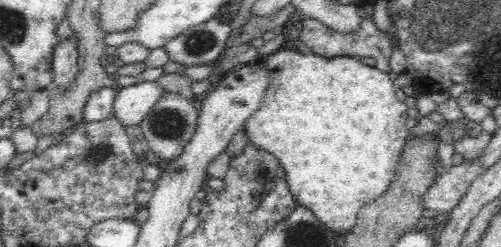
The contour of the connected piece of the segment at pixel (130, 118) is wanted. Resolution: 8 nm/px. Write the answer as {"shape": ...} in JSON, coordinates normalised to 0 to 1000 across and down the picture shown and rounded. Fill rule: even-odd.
{"shape":[[[285,324],[240,356],[228,405],[228,466],[250,514],[279,506],[287,470],[297,462],[327,381],[329,348],[323,324]]]}

